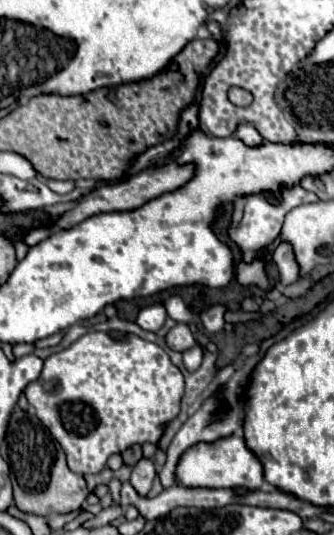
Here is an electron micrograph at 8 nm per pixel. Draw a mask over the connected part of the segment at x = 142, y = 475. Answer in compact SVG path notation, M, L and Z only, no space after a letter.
M142 457L142 459L134 465L134 469L132 469L130 483L132 483L132 487L138 491L140 497L146 497L148 491L150 491L150 487L152 487L154 477L156 477L156 465L154 465L154 461Z

